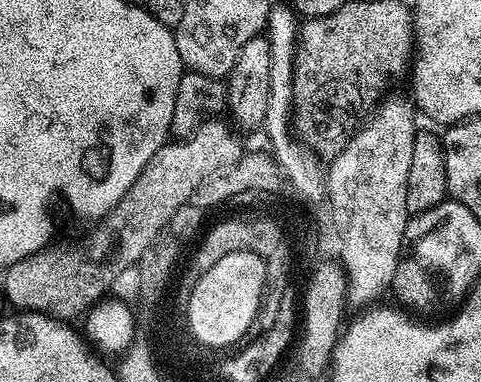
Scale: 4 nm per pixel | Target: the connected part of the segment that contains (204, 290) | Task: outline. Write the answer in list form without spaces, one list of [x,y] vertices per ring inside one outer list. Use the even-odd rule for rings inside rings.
[[[243,249],[222,256],[209,271],[204,273],[204,281],[196,286],[196,298],[189,298],[192,330],[196,330],[196,334],[199,338],[203,338],[204,342],[213,342],[217,348],[225,348],[237,334],[240,334],[240,331],[249,333],[244,326],[249,330],[253,329],[255,318],[261,313],[259,302],[263,296],[266,273],[265,266],[261,265],[262,261],[259,255]]]

